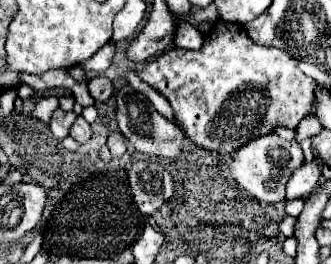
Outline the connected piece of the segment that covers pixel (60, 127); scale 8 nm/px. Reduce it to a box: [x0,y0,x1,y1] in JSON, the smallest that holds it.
[50,110,78,140]

